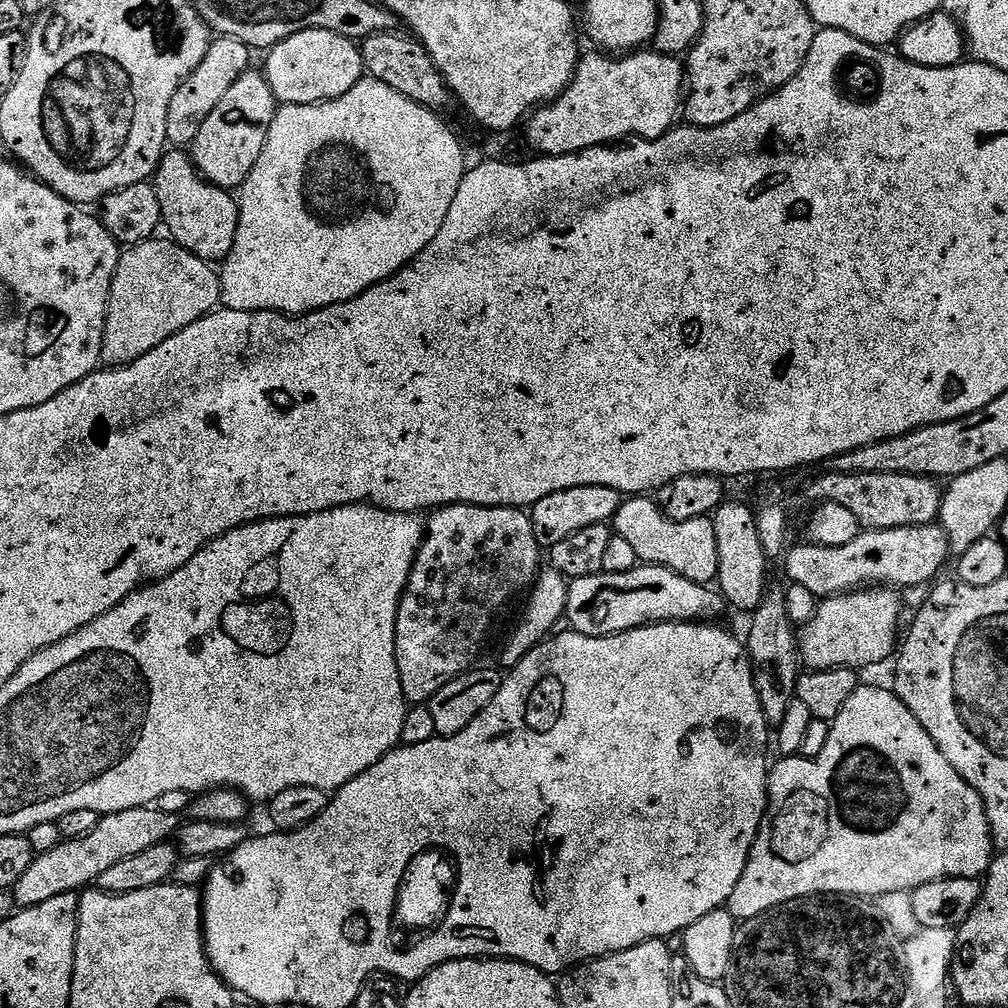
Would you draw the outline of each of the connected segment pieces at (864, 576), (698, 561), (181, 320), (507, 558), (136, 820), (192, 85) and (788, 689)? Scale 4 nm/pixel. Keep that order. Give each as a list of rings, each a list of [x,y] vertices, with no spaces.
[[[939,523],[917,528],[887,528],[881,532],[864,530],[854,542],[846,542],[846,546],[803,543],[785,551],[782,565],[791,583],[810,590],[817,598],[842,596],[873,586],[891,586],[896,590],[916,588],[927,580],[935,581],[950,557],[948,539]]]
[[[628,498],[623,501],[616,517],[610,521],[615,535],[630,542],[637,561],[657,568],[669,568],[690,582],[708,586],[718,574],[718,538],[714,538],[711,519],[694,522],[674,522],[665,517],[659,503],[652,498]]]
[[[153,238],[143,240],[141,244],[133,244],[121,251],[120,261],[110,286],[108,299],[108,317],[104,323],[104,337],[100,359],[109,369],[124,368],[133,364],[138,358],[150,354],[154,346],[162,346],[166,338],[174,338],[186,326],[198,322],[205,316],[205,309],[192,308],[192,264],[194,257],[181,244],[171,239]]]
[[[449,504],[447,508],[433,511],[426,520],[424,540],[416,555],[416,561],[412,567],[412,573],[408,579],[408,585],[404,596],[400,599],[400,609],[396,611],[396,661],[398,662],[398,678],[402,682],[405,701],[412,706],[424,706],[431,700],[442,686],[446,686],[454,678],[458,678],[464,672],[469,671],[477,663],[480,651],[484,648],[484,639],[496,620],[496,612],[500,612],[516,595],[527,593],[531,585],[535,584],[538,573],[541,571],[540,555],[542,549],[540,543],[534,538],[534,526],[531,515],[519,508],[483,508],[477,504]]]
[[[149,806],[100,816],[84,836],[63,841],[54,850],[39,853],[33,859],[30,870],[26,870],[26,874],[18,878],[16,887],[11,889],[10,896],[15,907],[33,908],[58,898],[58,894],[79,893],[95,885],[100,876],[110,870],[110,866],[115,866],[126,858],[134,858],[134,854],[142,854],[142,850],[150,850],[150,846],[165,843],[175,833],[178,820],[168,812],[155,812],[156,810]]]
[[[222,36],[213,39],[211,46],[206,50],[206,58],[198,65],[198,70],[190,74],[178,86],[174,98],[170,98],[170,110],[166,114],[166,134],[168,144],[172,146],[190,146],[196,140],[198,130],[202,130],[202,122],[214,114],[214,106],[226,98],[230,86],[242,78],[244,72],[249,71],[248,64],[254,56],[253,49],[248,45],[238,42],[233,36]]]
[[[769,590],[750,620],[746,651],[752,665],[754,690],[758,690],[758,702],[762,702],[762,714],[766,714],[769,725],[775,726],[786,715],[786,706],[796,699],[796,681],[802,675],[798,632],[786,614],[786,598],[780,590]]]

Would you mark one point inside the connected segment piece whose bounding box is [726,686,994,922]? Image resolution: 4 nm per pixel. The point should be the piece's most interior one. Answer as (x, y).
(880, 811)

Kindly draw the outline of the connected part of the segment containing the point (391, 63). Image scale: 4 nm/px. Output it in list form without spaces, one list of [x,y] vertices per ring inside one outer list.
[[[383,32],[377,36],[363,41],[360,44],[360,53],[364,59],[365,73],[371,79],[386,82],[398,94],[413,100],[415,104],[421,104],[423,108],[441,110],[450,100],[450,91],[443,77],[435,66],[435,62],[428,56],[423,45],[415,39],[400,36],[393,32]]]

